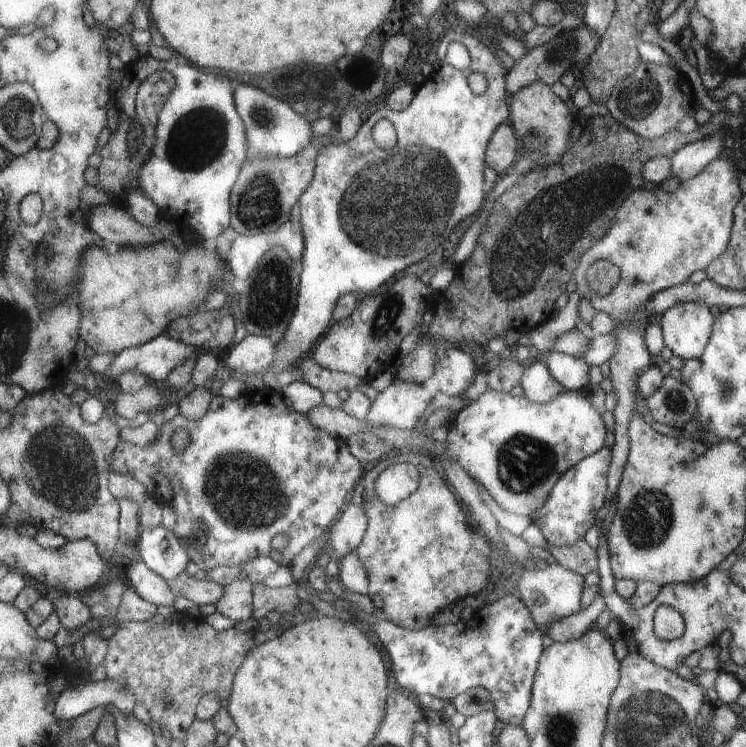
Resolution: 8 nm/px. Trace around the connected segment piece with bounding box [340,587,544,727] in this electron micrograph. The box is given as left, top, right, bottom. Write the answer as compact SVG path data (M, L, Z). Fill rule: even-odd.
M347 587L340 601L352 602L363 609L366 623L391 660L392 684L409 698L430 695L438 700L451 700L469 688L480 687L489 692L497 720L505 725L520 726L529 707L534 671L544 650L543 634L520 599L505 595L479 607L469 620L447 625L430 624L413 631L381 620L368 595Z

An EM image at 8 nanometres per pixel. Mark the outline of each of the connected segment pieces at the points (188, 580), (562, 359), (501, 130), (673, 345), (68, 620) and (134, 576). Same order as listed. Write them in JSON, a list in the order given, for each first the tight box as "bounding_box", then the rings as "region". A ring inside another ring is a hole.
[{"bounding_box":[181,574,226,606],"region":[[[194,574],[183,575],[181,595],[197,606],[205,604],[217,605],[226,594],[225,586],[217,584],[208,578],[197,579]]]},{"bounding_box":[544,351,591,391],"region":[[[549,351],[544,366],[548,376],[567,391],[575,391],[588,384],[588,371],[591,367],[574,356]]]},{"bounding_box":[484,123,519,177],"region":[[[500,123],[489,138],[484,151],[484,166],[491,168],[497,176],[502,177],[512,170],[519,157],[519,148],[513,130],[509,124]]]},{"bounding_box":[662,302,714,359],"region":[[[681,302],[663,312],[662,344],[680,359],[697,359],[707,344],[714,310],[695,302]]]},{"bounding_box":[53,594,93,630],"region":[[[59,594],[53,603],[64,629],[77,630],[93,619],[92,610],[81,600],[81,596]]]},{"bounding_box":[126,560,175,606],"region":[[[143,560],[126,567],[126,579],[129,586],[148,602],[159,606],[172,606],[175,602],[175,594],[171,592],[167,580],[150,570]]]}]

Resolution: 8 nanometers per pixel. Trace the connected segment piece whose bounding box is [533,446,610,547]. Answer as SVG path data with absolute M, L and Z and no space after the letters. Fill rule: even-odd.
M602 447L598 452L583 457L577 465L570 467L555 482L549 495L544 499L540 508L533 514L535 524L541 531L543 539L555 547L573 545L582 540L585 533L594 525L597 511L606 503L606 471L610 464L610 450Z

